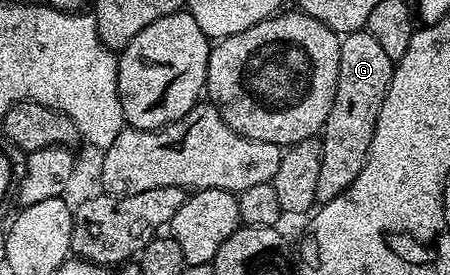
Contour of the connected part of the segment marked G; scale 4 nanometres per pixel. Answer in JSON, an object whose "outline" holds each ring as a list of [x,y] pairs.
{"outline":[[[365,31],[345,34],[341,38],[340,71],[336,83],[336,99],[332,99],[332,111],[328,111],[326,126],[322,128],[320,140],[322,142],[322,158],[320,159],[320,179],[316,182],[316,202],[327,205],[336,195],[340,195],[364,171],[364,163],[368,159],[368,151],[372,147],[372,135],[376,131],[376,123],[380,115],[380,107],[384,103],[384,95],[390,86],[394,74],[395,62],[388,59],[388,55],[380,48],[380,43],[372,39],[372,35]]]}

